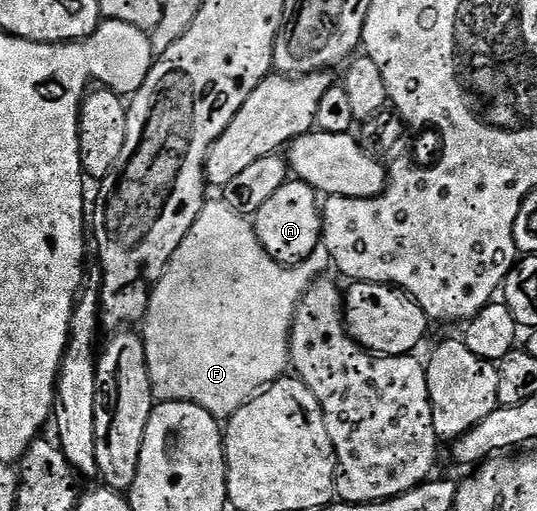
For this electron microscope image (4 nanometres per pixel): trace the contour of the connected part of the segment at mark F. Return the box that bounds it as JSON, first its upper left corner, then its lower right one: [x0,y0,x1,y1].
[141,197,331,421]

